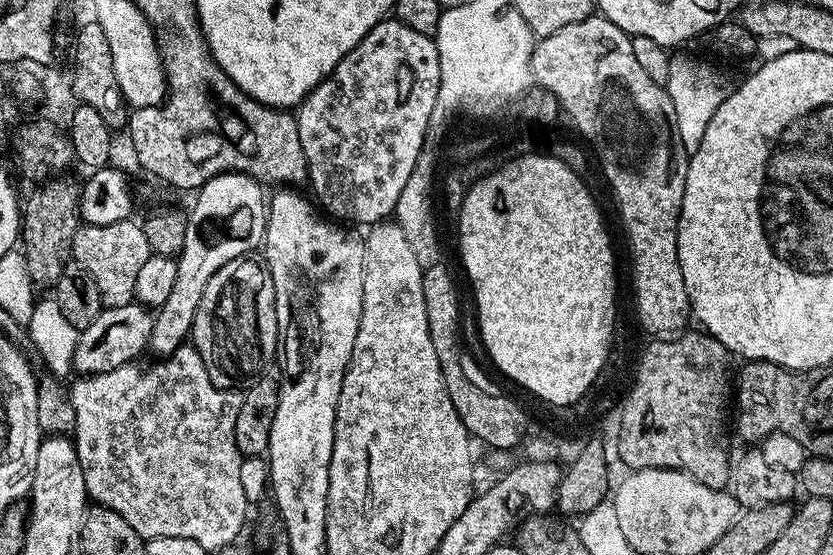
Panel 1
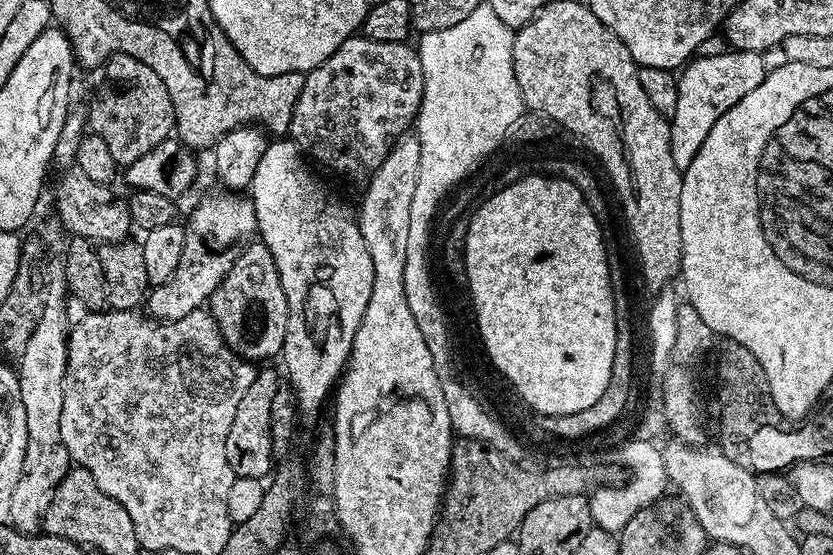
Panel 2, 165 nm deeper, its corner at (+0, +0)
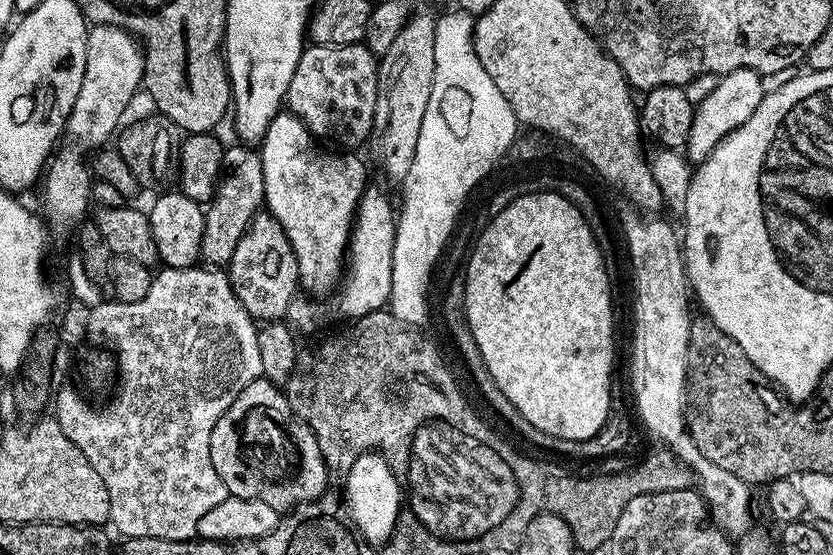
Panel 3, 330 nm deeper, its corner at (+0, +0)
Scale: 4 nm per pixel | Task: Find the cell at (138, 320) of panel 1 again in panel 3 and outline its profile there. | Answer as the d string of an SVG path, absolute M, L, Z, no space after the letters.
M237 144L224 152L224 175L205 211L201 259L210 266L224 266L231 260L249 222L264 204L265 178L259 153Z

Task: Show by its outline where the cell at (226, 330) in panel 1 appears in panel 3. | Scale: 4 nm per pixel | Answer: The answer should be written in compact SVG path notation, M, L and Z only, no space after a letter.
M260 210L249 222L226 271L238 302L242 302L253 321L280 322L287 312L289 315L300 288L298 258L294 258L294 250L282 226L267 210Z

